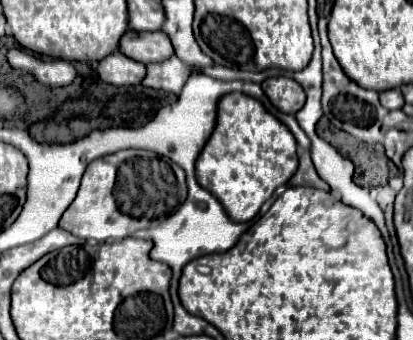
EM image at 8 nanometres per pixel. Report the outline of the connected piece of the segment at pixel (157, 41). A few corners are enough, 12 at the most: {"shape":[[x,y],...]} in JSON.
{"shape":[[129,29],[119,51],[141,63],[173,57],[163,31]]}

